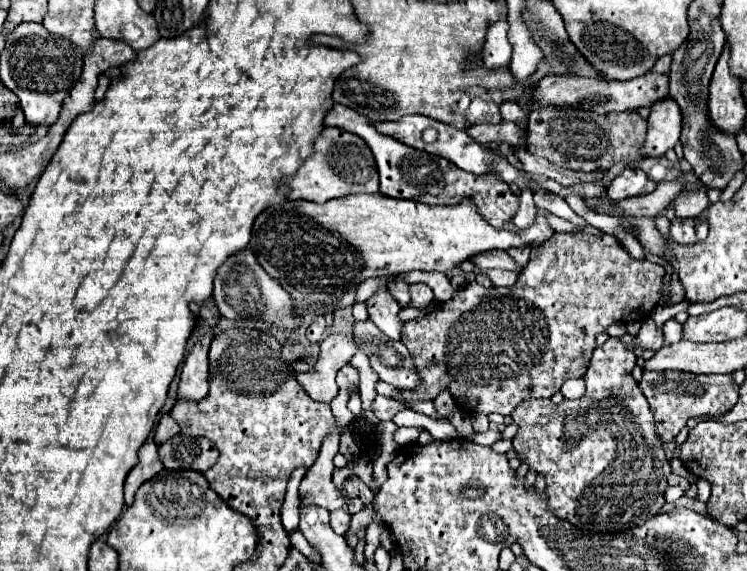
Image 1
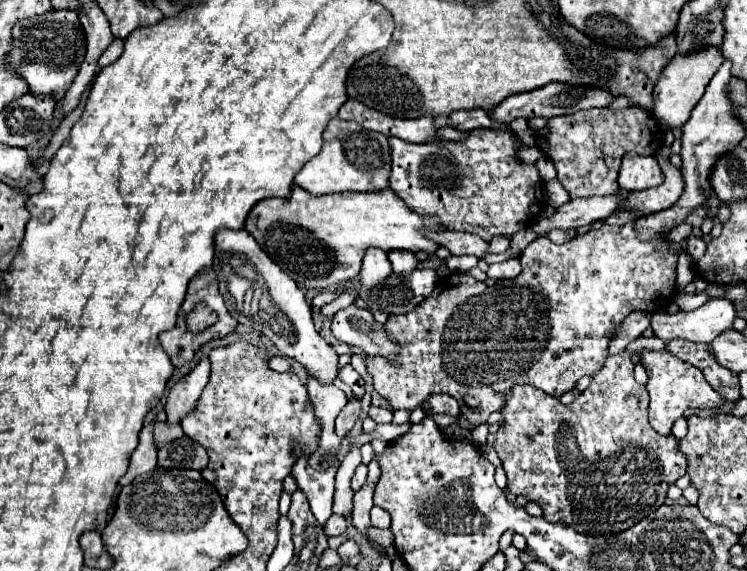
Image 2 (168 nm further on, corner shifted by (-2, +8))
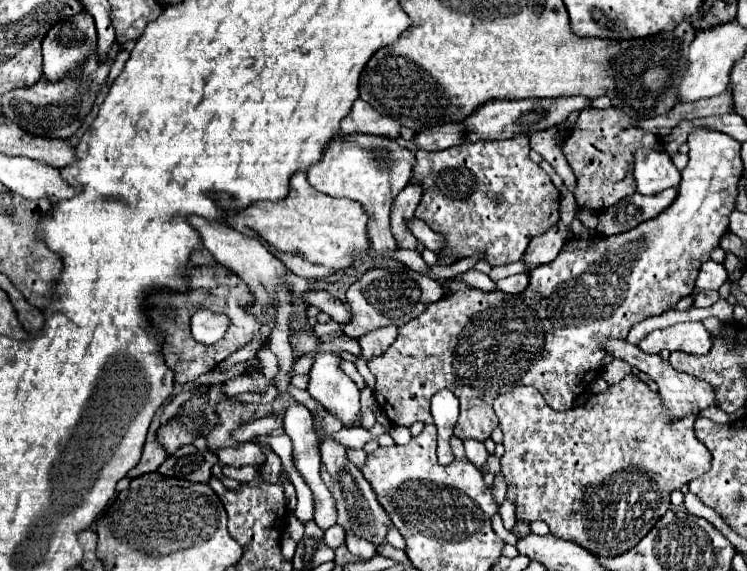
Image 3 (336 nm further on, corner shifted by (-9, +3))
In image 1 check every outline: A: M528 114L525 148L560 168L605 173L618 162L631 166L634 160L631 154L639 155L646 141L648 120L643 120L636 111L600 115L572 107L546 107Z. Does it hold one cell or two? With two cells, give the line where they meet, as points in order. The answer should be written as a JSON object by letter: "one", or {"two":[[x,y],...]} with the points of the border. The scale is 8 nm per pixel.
{"A":"one"}

